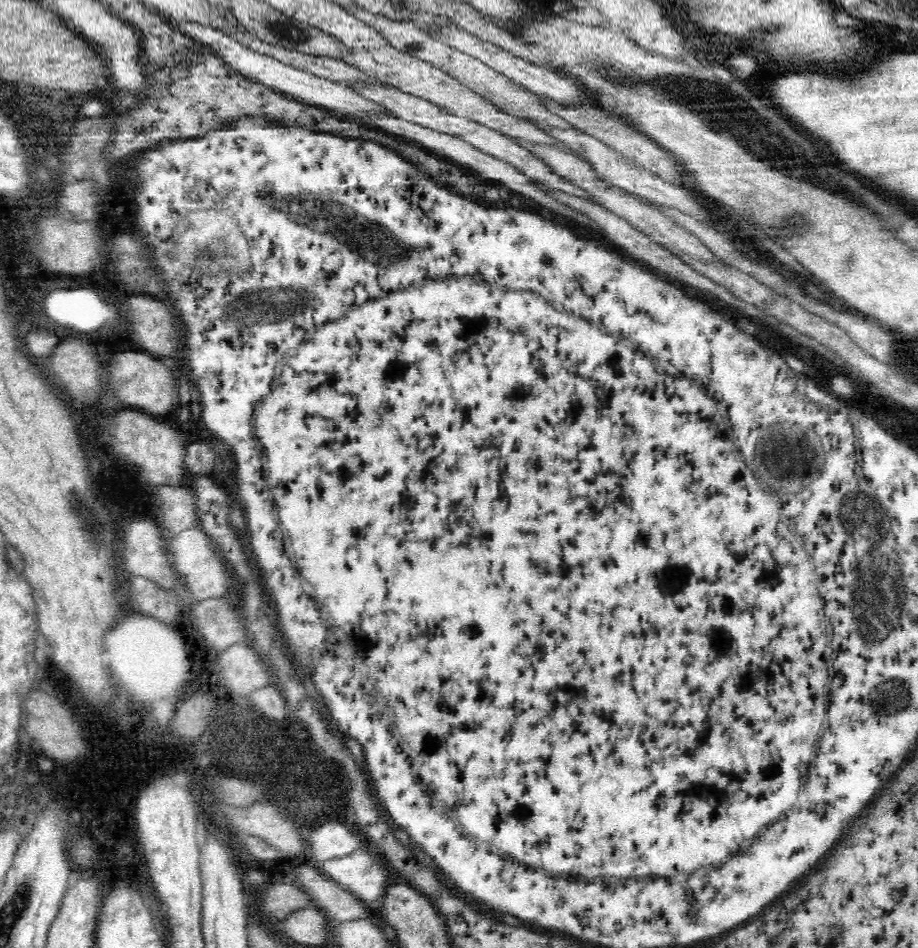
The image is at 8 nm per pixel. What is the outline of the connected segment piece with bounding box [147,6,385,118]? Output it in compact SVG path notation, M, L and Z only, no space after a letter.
M147 7L161 15L174 29L181 31L182 34L189 35L190 38L212 49L232 71L237 71L246 78L250 78L256 82L262 82L264 86L270 87L272 90L278 90L279 93L290 94L291 97L299 98L301 102L307 103L308 105L318 105L322 109L342 114L342 116L358 118L363 113L370 113L371 111L385 113L385 109L382 105L378 105L378 103L374 103L362 97L362 95L354 93L352 89L344 87L344 85L340 83L319 78L314 74L284 64L274 58L260 55L258 52L255 52L255 50L247 48L234 39L231 39L226 33L222 32L222 30L214 29L211 26L204 26L197 22L177 20L177 18L173 18L173 16L163 14L159 8Z

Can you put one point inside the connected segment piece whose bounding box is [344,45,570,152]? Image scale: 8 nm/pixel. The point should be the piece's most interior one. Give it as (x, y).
(387, 65)

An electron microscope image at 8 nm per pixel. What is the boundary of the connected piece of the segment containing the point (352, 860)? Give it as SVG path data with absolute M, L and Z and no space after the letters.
M358 850L342 858L322 861L318 872L360 899L366 909L378 910L382 906L390 872L368 852Z

